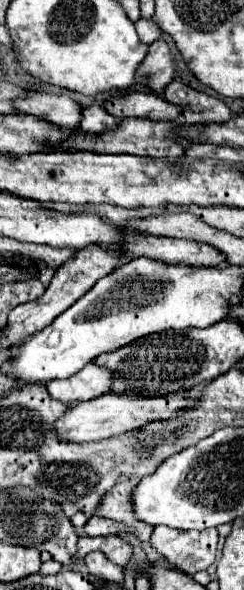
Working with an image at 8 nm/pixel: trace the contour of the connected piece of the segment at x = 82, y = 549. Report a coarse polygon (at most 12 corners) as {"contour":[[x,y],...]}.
{"contour":[[119,535],[81,537],[75,561],[91,551],[105,553],[115,565],[125,565],[131,545]]}

